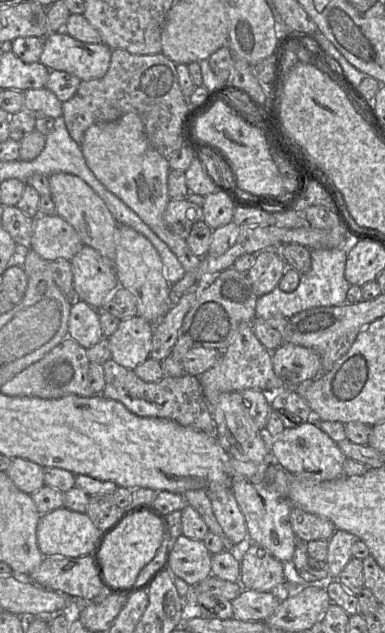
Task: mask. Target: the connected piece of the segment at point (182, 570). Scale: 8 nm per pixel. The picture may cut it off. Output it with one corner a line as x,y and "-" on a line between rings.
182,534
172,542
167,567
173,577
195,586
212,575
211,558
212,554
202,540
190,539

